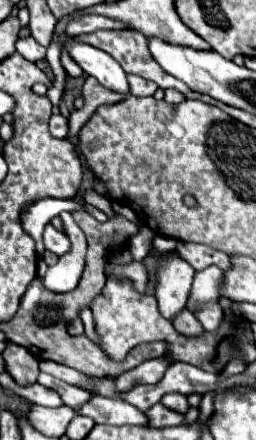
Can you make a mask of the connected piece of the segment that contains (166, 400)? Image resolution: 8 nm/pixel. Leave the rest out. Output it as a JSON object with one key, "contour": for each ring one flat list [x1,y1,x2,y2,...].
{"contour":[[165,394,165,396,161,398,161,402,163,402,167,408,177,410,177,412,187,412,187,408,189,408,189,402,187,402,187,398,185,398,183,394]]}

